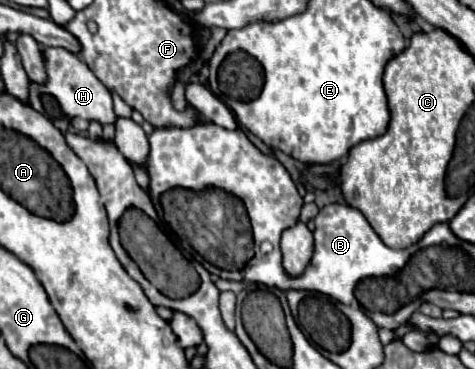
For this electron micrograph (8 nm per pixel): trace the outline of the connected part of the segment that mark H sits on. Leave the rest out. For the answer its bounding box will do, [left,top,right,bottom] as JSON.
[30,47,116,125]

